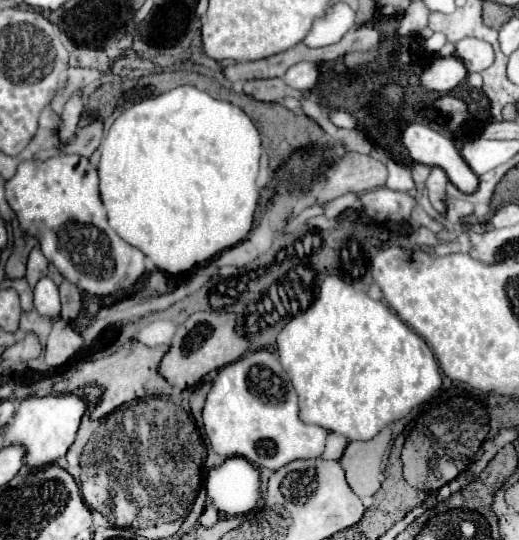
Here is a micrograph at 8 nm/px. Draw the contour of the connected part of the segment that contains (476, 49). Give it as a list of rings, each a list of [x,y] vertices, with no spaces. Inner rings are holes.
[[[461,39],[457,43],[455,55],[459,55],[463,63],[467,63],[467,71],[485,71],[495,61],[493,45],[481,39]]]

